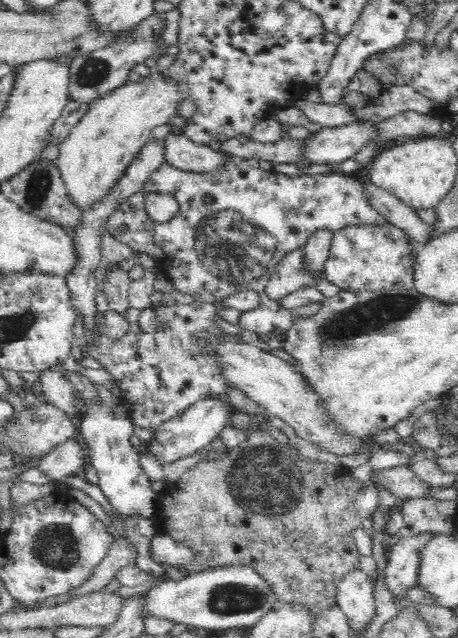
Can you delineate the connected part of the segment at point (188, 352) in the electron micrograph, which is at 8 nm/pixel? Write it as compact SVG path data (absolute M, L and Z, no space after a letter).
M243 290L227 298L219 307L199 302L153 307L157 315L155 332L143 331L138 323L141 310L129 308L124 317L129 330L118 340L107 336L104 329L105 316L98 312L99 336L95 340L87 340L87 351L115 378L132 422L153 432L162 422L178 417L203 398L229 403L227 383L220 374L214 353L207 348L204 332L215 334L215 330L219 330L215 323L218 309L236 309L241 313L259 306L260 295L253 290Z

